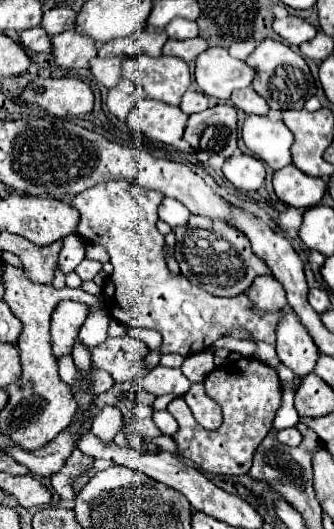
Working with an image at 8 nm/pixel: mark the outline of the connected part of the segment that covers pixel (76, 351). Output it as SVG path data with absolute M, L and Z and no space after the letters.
M75 339L75 345L73 345L73 361L75 361L75 367L79 371L89 371L91 369L91 357L89 357L89 347L83 345L79 339Z

